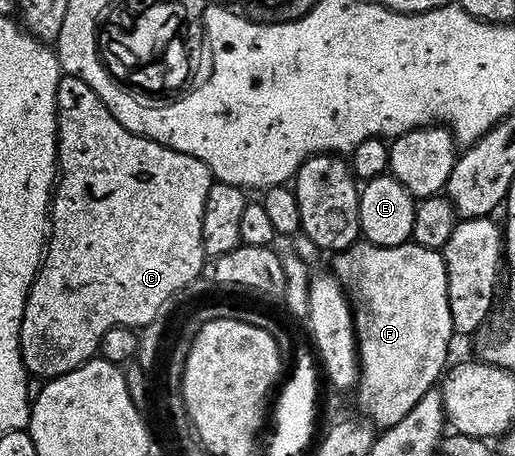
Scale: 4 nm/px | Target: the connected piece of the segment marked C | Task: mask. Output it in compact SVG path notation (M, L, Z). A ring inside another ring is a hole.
M61 76L56 92L56 155L58 158L58 180L54 186L50 206L50 236L46 242L46 252L40 262L28 298L24 304L22 327L20 328L20 354L24 367L33 378L51 379L69 373L97 356L100 340L111 328L120 326L143 327L162 313L163 305L175 298L178 290L195 277L201 276L206 264L202 247L202 207L206 207L206 195L214 180L212 173L194 155L174 151L154 139L130 131L110 115L108 105L98 99L98 95L81 77Z

